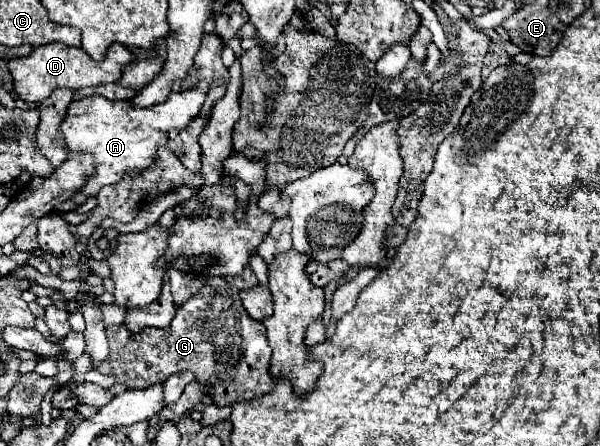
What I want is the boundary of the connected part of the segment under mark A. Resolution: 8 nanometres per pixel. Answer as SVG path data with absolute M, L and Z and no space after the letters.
M199 83L185 93L171 93L165 103L147 109L129 107L127 101L109 101L99 95L73 101L61 123L65 145L69 149L69 155L89 153L95 165L95 173L87 177L87 183L79 189L79 193L93 197L101 187L117 183L123 173L133 173L137 169L149 167L149 163L155 159L157 147L167 143L167 131L185 129L187 123L195 115L199 115L205 101L205 91L205 83Z

